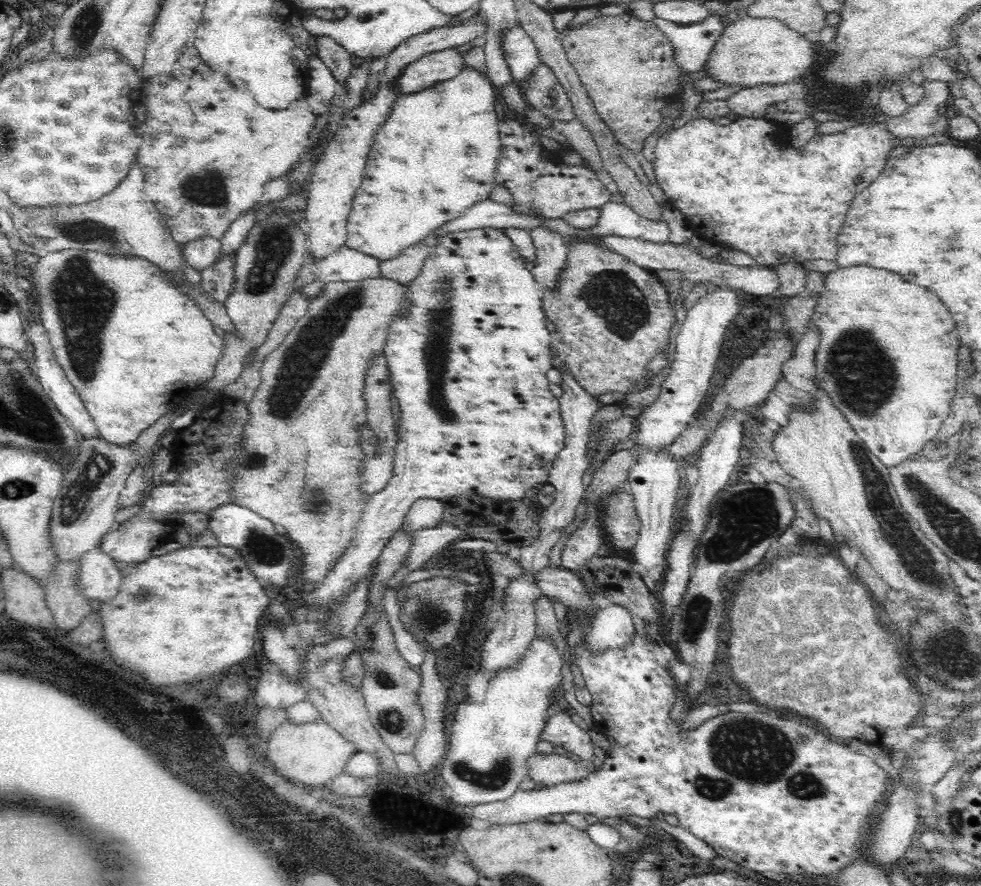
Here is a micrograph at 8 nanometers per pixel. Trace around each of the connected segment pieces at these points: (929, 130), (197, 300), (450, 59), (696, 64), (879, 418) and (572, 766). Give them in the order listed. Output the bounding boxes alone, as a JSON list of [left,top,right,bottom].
[[885,80,952,141],[8,166,231,331],[400,47,465,94],[653,16,722,72],[810,265,963,466],[527,753,590,786]]

